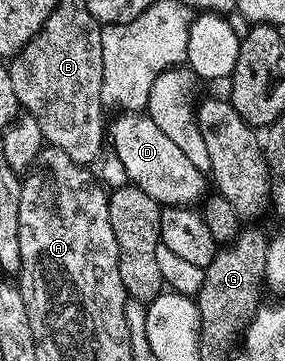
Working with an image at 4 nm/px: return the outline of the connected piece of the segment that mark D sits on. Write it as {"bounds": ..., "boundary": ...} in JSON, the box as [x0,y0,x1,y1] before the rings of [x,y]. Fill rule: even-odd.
{"bounds":[108,110,207,206],"boundary":[[[138,110],[123,112],[126,112],[123,116],[109,121],[108,144],[109,147],[110,144],[114,147],[115,158],[118,159],[119,166],[126,171],[125,179],[144,190],[144,194],[148,194],[160,206],[193,205],[193,200],[197,201],[207,191],[207,177],[200,170],[196,170],[192,162],[188,162],[183,152],[160,131],[160,126],[152,122],[149,114]]]}

